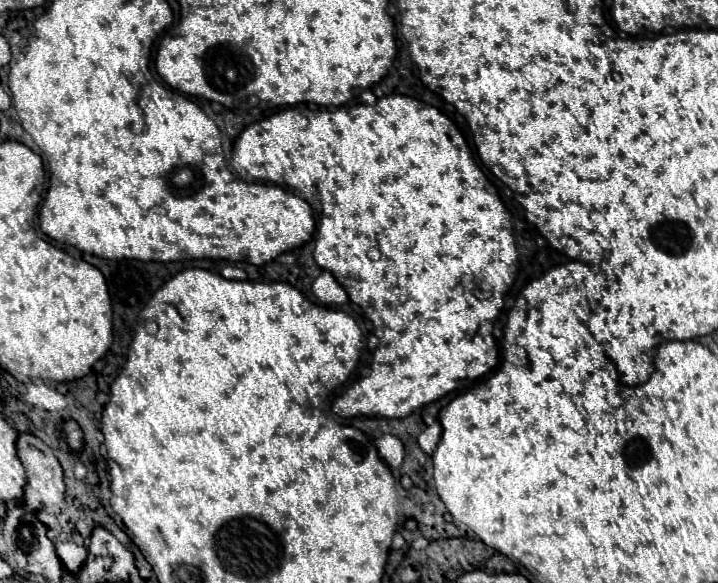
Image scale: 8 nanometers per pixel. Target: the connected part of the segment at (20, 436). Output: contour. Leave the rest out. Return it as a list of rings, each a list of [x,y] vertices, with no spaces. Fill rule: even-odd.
[[[17,432],[17,456],[25,468],[27,484],[39,492],[47,510],[55,510],[65,498],[65,482],[53,450],[29,432]]]

